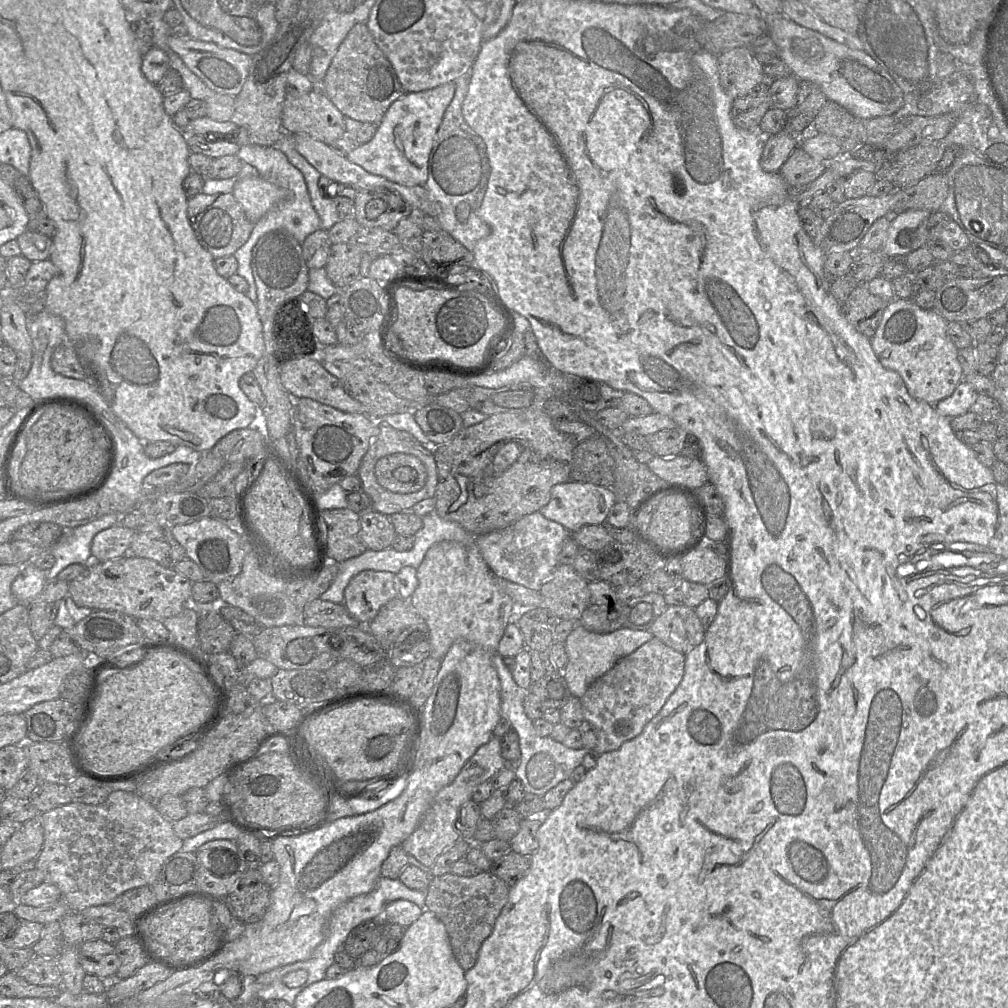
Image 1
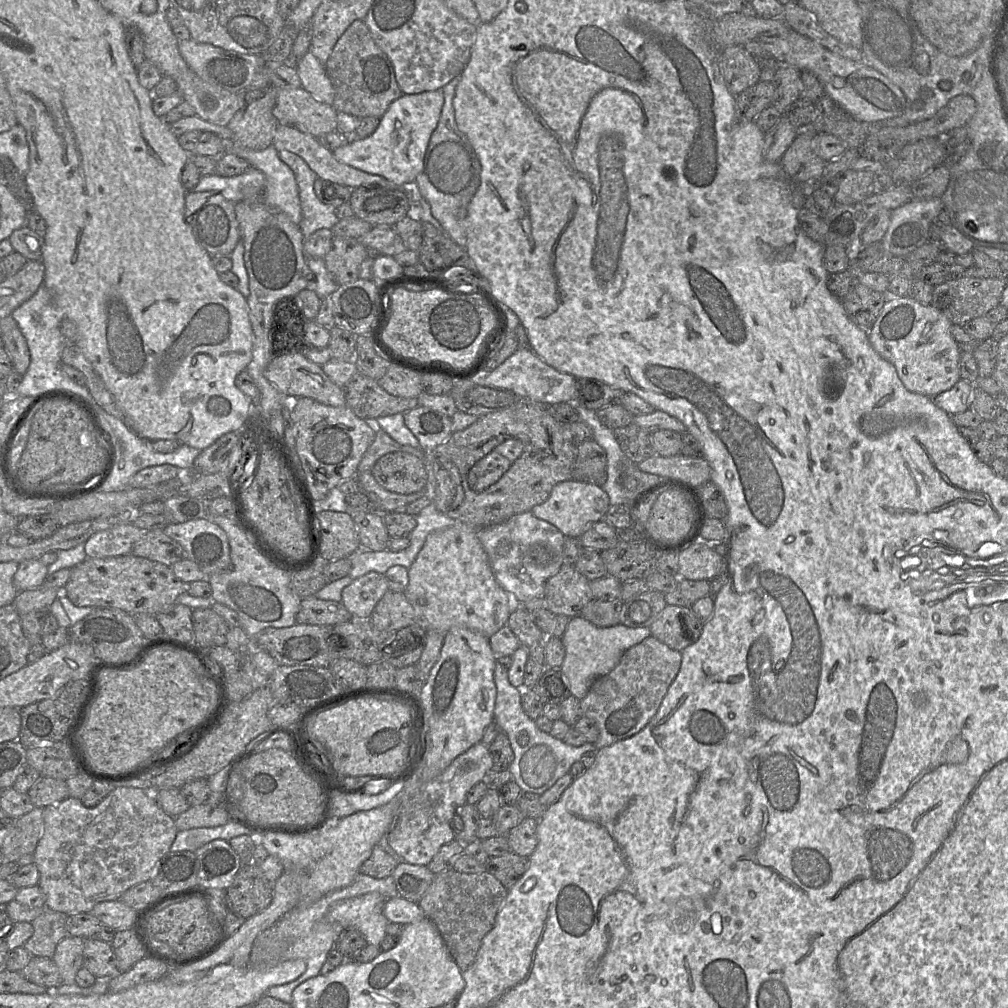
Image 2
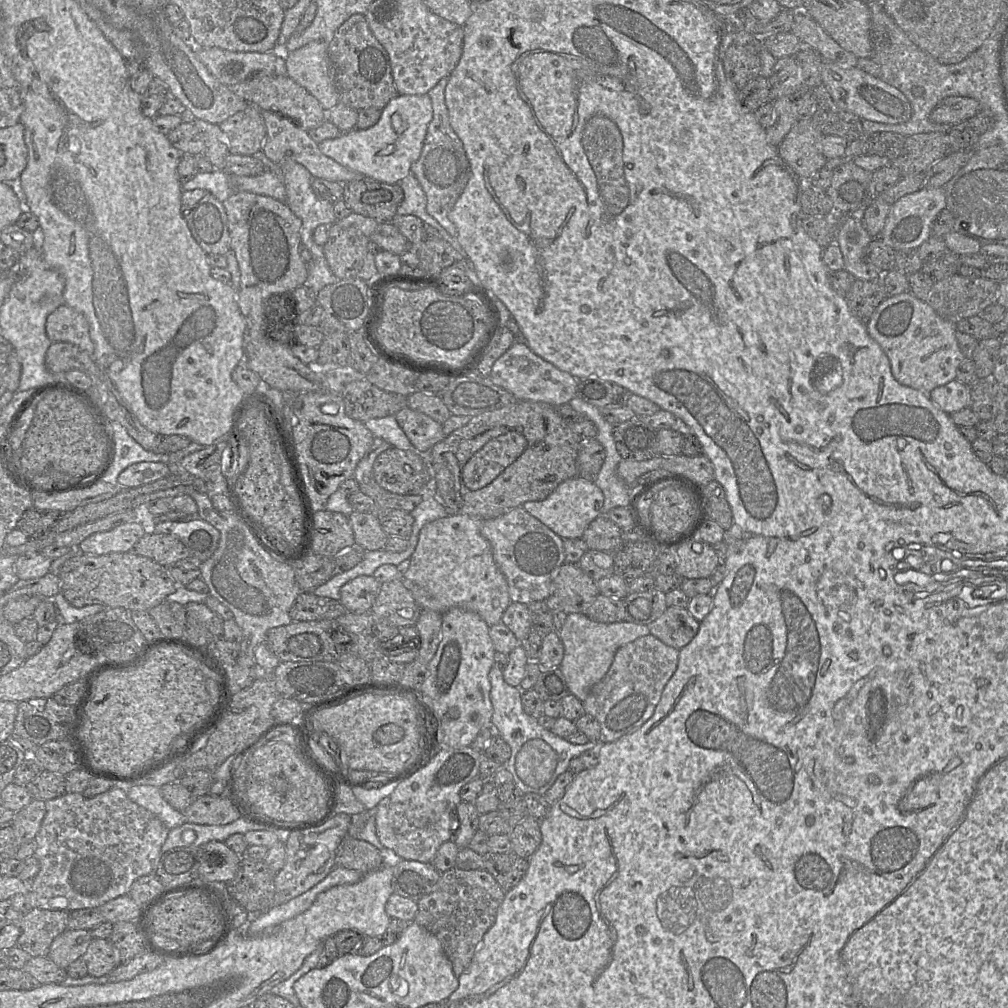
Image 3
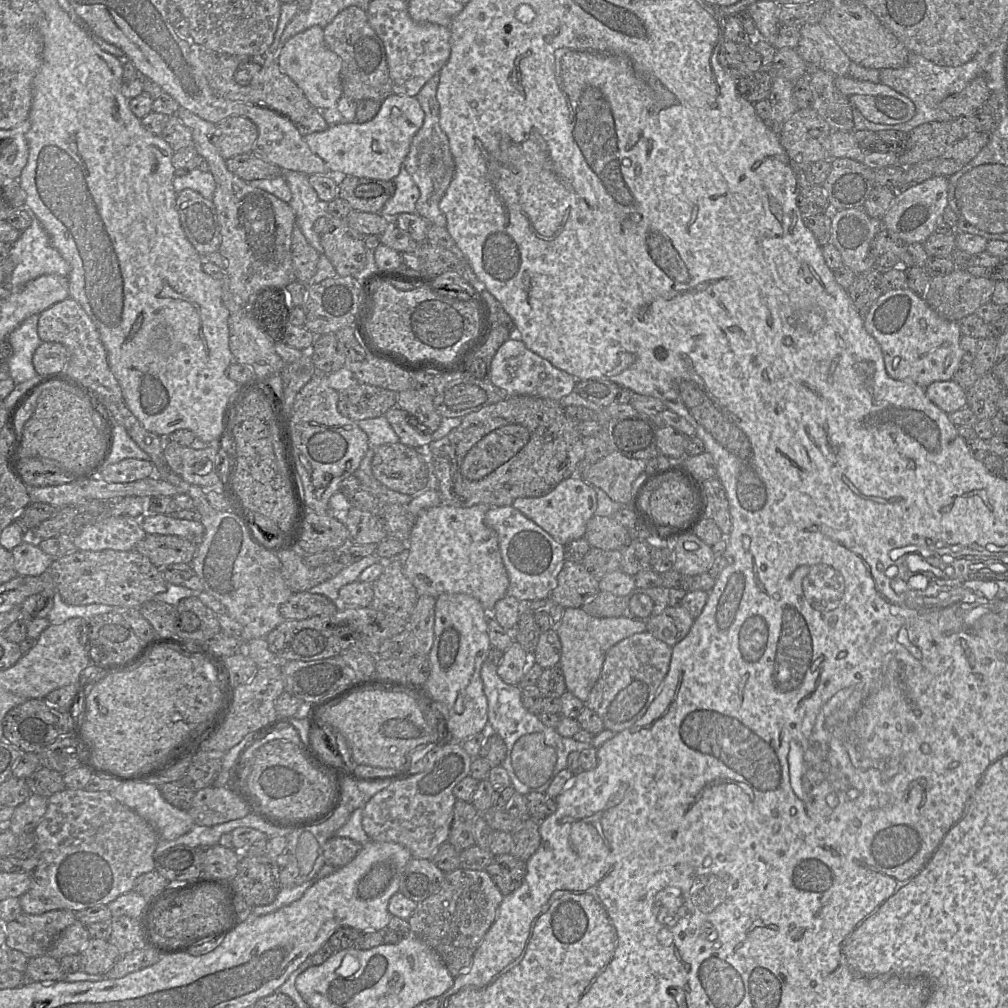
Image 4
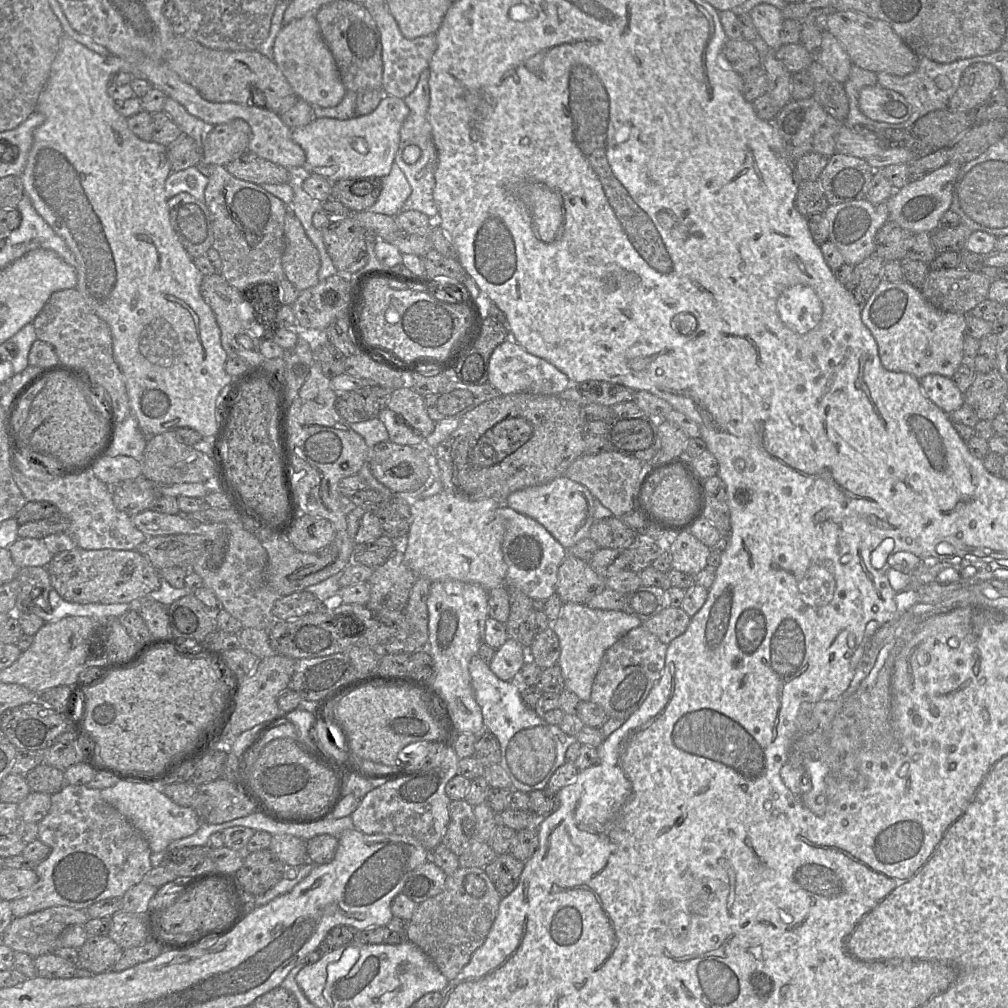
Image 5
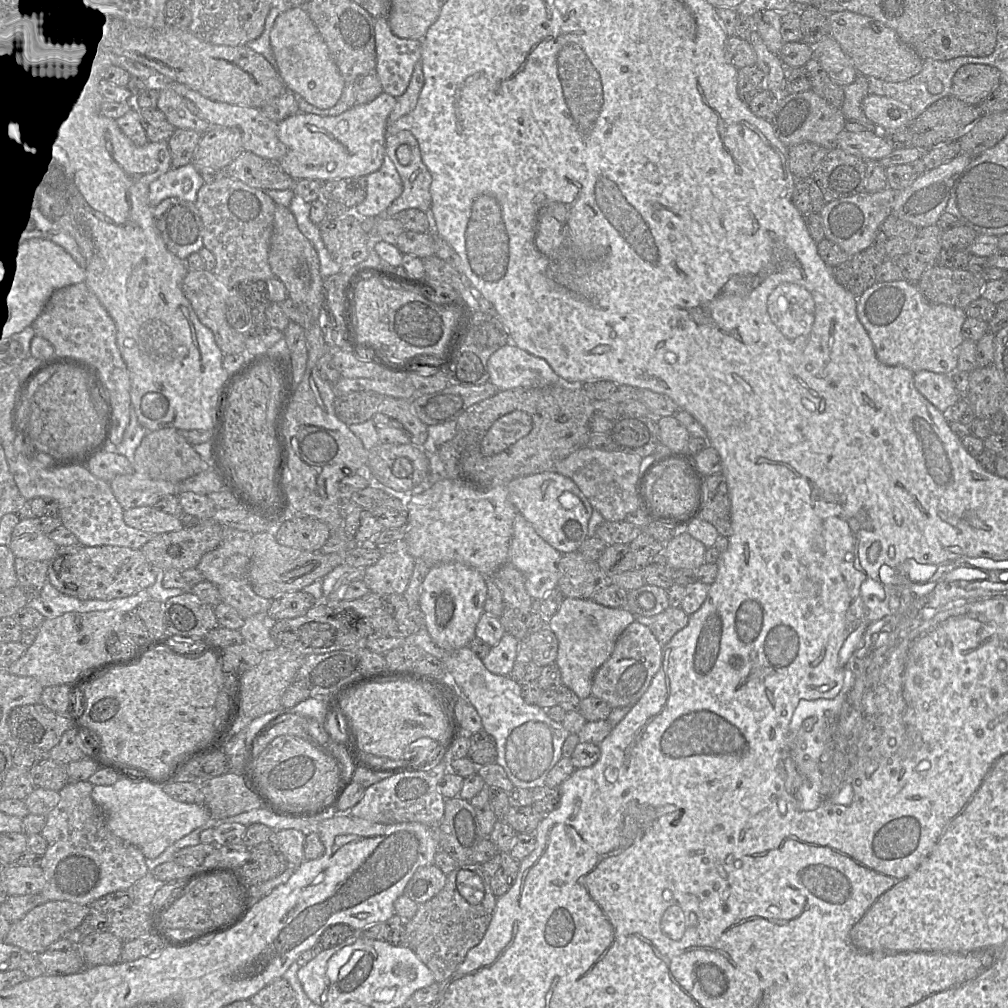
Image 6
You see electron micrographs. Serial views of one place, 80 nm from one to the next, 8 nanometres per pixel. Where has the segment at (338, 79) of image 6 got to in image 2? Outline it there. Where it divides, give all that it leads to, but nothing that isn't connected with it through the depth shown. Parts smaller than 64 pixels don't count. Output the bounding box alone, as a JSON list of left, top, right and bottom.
[295,51,334,105]

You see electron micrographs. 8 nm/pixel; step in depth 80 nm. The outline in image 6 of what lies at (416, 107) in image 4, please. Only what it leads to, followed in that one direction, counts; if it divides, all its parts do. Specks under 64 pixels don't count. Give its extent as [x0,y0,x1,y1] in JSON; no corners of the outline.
[278,92,396,182]

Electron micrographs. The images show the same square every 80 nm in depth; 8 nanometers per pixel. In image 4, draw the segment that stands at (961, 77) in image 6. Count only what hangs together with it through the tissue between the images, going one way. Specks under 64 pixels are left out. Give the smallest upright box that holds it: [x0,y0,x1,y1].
[941,77,990,118]

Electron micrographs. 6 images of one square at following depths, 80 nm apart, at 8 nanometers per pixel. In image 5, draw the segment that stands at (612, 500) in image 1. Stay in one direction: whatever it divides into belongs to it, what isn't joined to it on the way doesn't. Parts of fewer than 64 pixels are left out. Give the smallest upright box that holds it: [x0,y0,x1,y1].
[505,476,595,549]

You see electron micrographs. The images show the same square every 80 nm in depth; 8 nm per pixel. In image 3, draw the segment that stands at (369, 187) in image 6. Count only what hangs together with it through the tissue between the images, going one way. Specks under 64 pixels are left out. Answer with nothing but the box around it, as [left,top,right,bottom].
[397,173,449,242]

